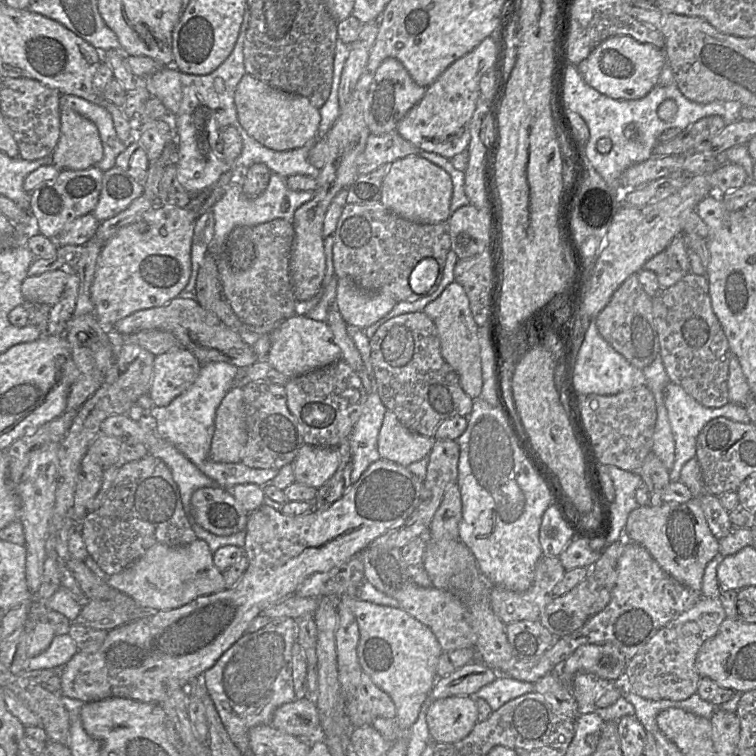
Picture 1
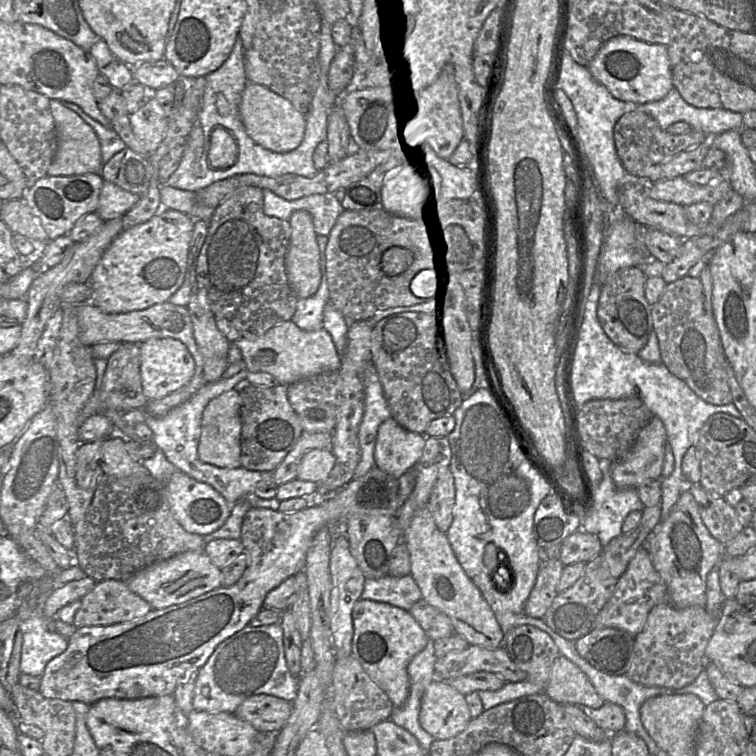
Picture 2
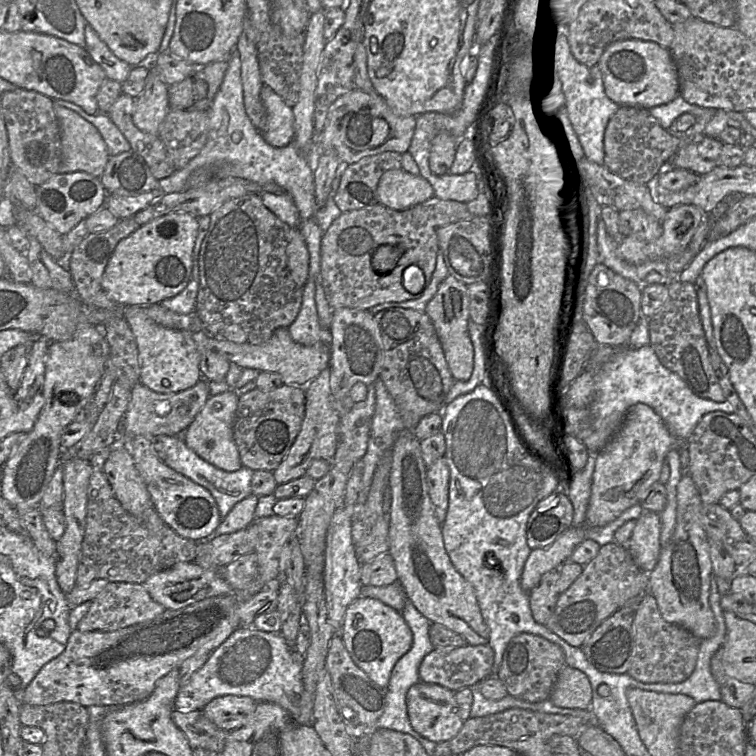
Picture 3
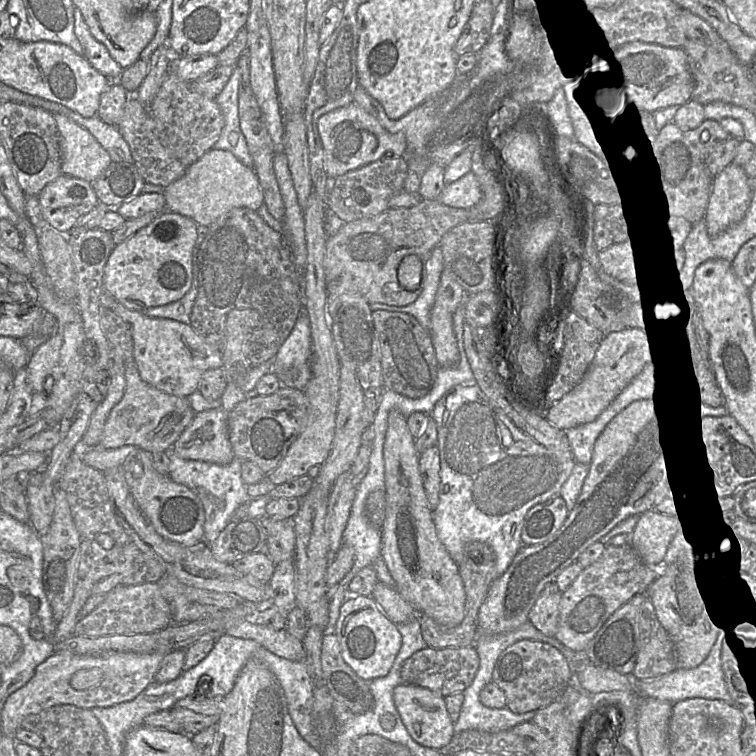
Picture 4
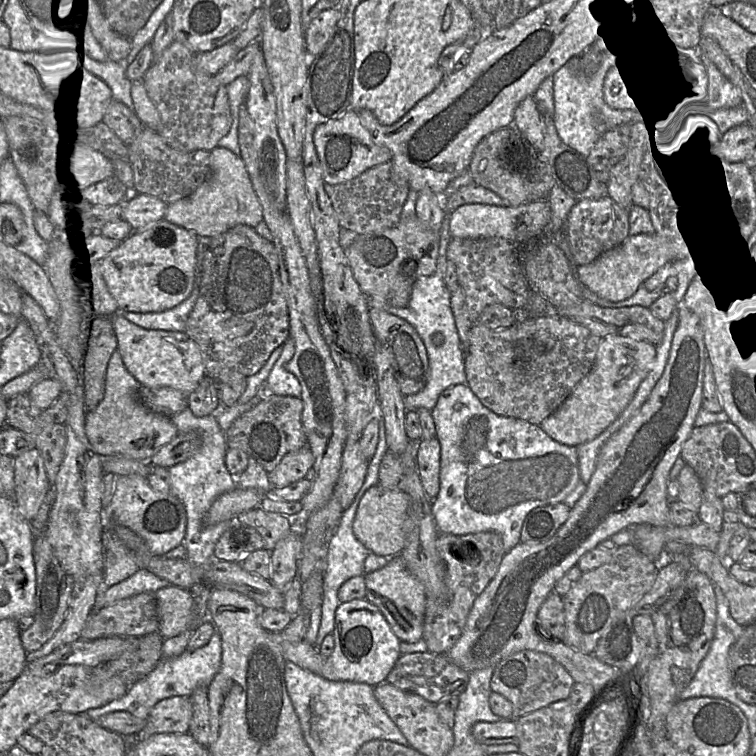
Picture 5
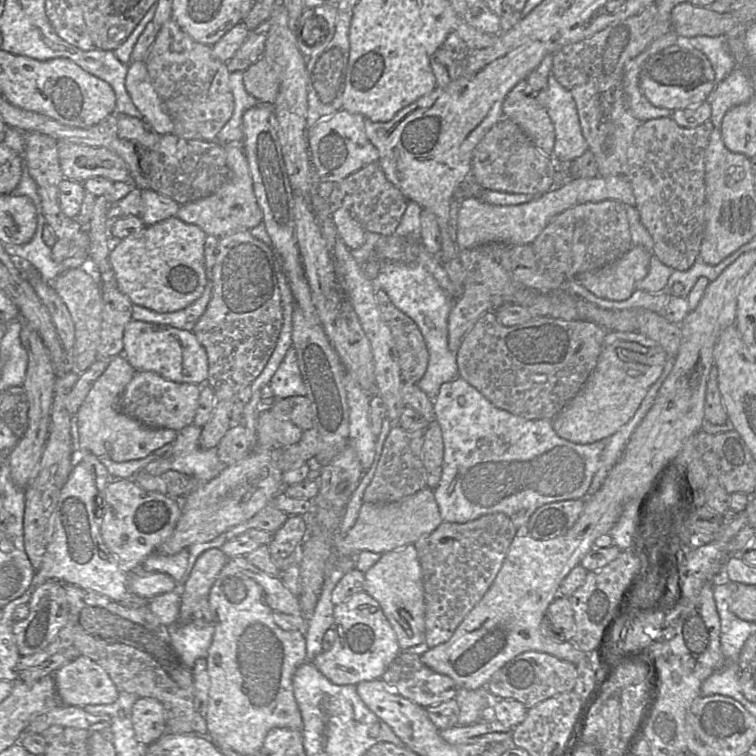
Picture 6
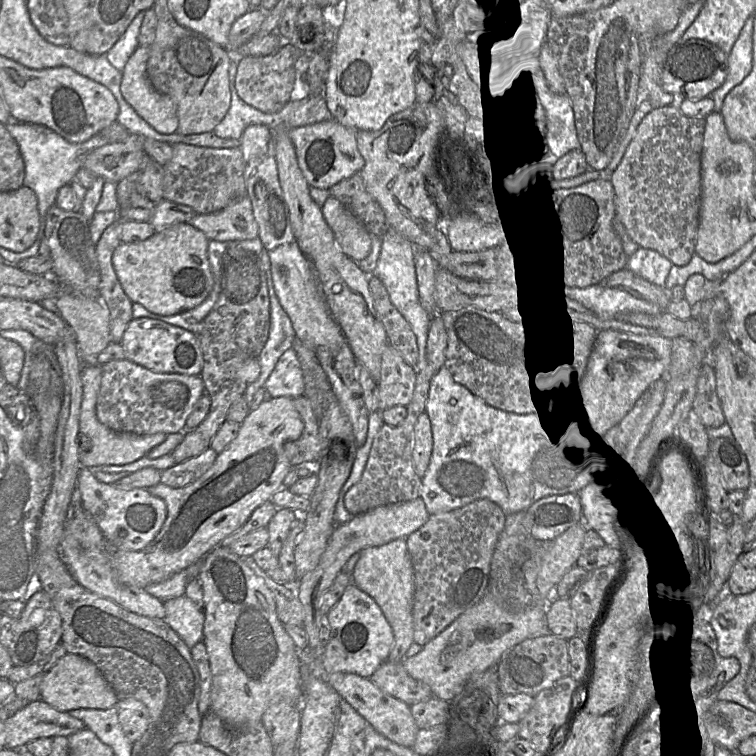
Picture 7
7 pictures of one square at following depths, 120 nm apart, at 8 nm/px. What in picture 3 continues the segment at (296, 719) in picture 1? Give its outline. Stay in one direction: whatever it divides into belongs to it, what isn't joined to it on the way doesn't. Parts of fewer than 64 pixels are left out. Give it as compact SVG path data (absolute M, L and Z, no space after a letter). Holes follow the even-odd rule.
M226 695L214 698L202 709L204 715L222 730L236 730L246 724L257 702L247 696Z

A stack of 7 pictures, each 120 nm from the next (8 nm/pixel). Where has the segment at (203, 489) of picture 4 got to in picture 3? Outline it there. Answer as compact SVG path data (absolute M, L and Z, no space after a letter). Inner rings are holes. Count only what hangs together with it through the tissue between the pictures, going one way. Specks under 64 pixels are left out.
M158 435L151 437L150 441L151 443L162 443L165 451L165 459L163 462L168 467L192 480L196 484L204 487L210 492L217 504L221 519L223 519L238 502L252 493L251 479L254 471L251 469L244 466L234 472L227 472L219 469L194 453L194 451L186 445L182 435Z

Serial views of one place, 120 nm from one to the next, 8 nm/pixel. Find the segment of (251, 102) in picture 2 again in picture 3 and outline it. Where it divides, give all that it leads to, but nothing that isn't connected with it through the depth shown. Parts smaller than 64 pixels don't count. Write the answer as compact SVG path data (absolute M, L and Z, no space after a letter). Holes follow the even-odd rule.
M263 85L260 97L267 112L266 125L261 132L264 140L273 147L288 146L295 137L292 107L266 85Z

